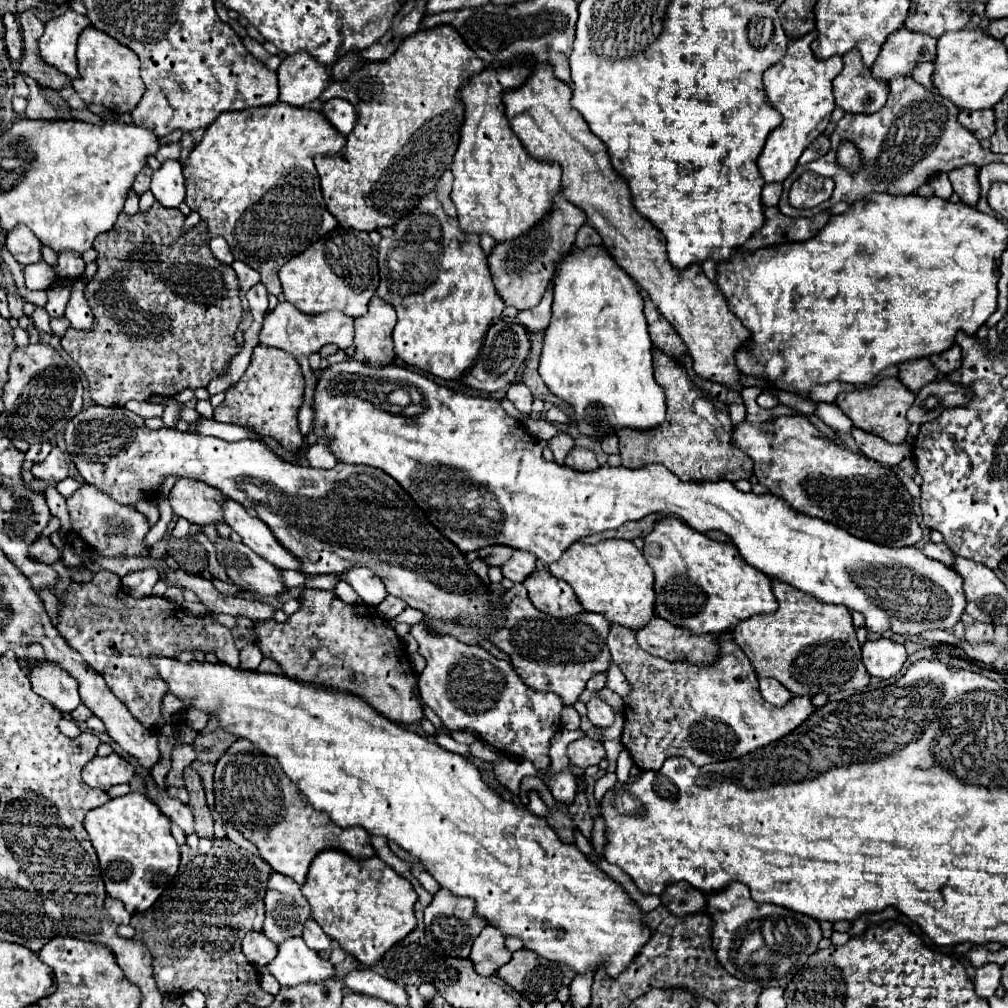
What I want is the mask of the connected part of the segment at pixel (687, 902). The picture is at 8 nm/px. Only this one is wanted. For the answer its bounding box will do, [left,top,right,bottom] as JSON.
[660,882,708,918]

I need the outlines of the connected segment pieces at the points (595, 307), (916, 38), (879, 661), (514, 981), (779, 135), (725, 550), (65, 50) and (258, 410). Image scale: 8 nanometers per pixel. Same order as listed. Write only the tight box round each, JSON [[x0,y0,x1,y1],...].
[[540,248,666,440],[870,28,936,82],[862,638,906,678],[496,950,562,1004],[758,30,842,182],[644,516,778,634],[40,8,90,78],[214,344,304,452]]

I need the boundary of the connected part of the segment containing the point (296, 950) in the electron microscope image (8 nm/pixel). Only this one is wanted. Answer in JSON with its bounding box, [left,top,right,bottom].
[266,938,338,988]

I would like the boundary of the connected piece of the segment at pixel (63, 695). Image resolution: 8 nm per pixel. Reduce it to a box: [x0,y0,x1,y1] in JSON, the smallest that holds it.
[32,660,80,712]

